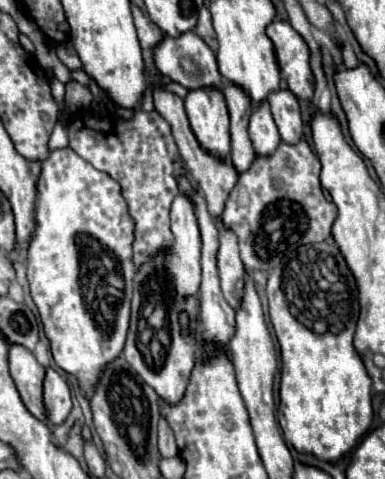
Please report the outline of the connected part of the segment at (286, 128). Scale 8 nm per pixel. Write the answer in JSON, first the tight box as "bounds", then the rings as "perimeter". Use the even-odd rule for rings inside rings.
{"bounds":[268,90,302,144],"perimeter":[[[278,90],[268,96],[270,112],[278,126],[280,138],[286,144],[296,144],[302,138],[302,118],[296,96],[290,90]]]}

